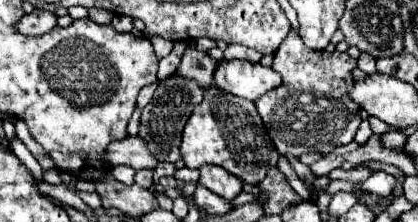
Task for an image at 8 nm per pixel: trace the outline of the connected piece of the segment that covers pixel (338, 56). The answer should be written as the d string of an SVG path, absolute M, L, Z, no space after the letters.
M290 30L282 46L274 52L272 68L282 76L284 84L256 100L256 106L280 154L292 154L296 158L304 152L328 154L336 146L350 144L354 140L362 118L358 116L360 108L350 102L348 96L352 70L356 68L356 60L352 56L346 52L310 50L304 46L300 36Z

